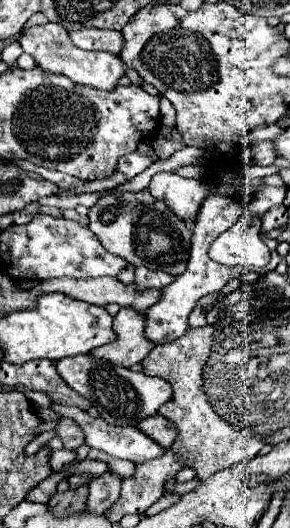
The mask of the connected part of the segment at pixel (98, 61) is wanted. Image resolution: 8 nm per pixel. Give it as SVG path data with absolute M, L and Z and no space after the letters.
M47 22L43 26L31 26L31 28L23 30L23 34L19 36L19 44L23 46L23 50L27 54L31 54L35 58L37 66L41 66L43 70L55 72L55 74L65 74L67 78L71 78L77 84L113 90L117 86L117 80L125 72L125 64L109 52L85 52L81 48L75 48L67 38L67 30L57 22Z

